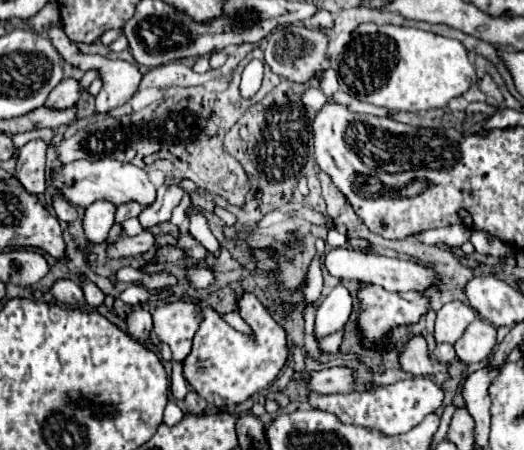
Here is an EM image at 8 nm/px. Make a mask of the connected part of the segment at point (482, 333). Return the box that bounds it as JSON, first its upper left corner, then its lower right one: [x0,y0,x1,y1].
[454,317,496,365]

